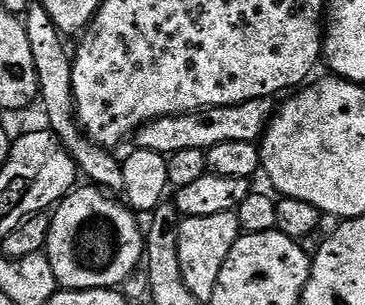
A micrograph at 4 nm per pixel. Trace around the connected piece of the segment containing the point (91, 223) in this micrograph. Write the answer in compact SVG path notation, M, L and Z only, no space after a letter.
M86 188L72 189L54 206L45 255L63 289L114 289L140 268L145 233L141 225L139 229L140 218L122 200L104 190Z

